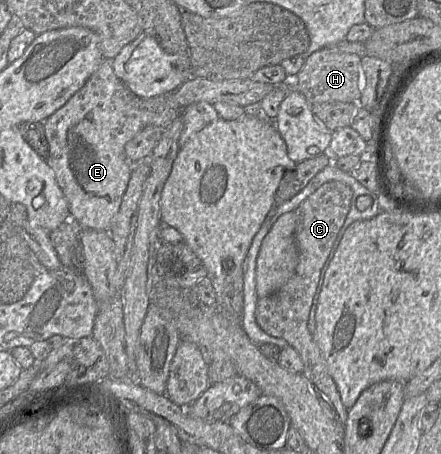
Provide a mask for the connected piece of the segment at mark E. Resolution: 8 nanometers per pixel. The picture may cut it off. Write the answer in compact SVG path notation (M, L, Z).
M104 60L85 85L44 121L49 143L46 162L54 171L57 184L68 202L70 219L78 229L110 230L133 171L126 157L125 145L146 127L141 118L141 101L116 76L111 60Z

